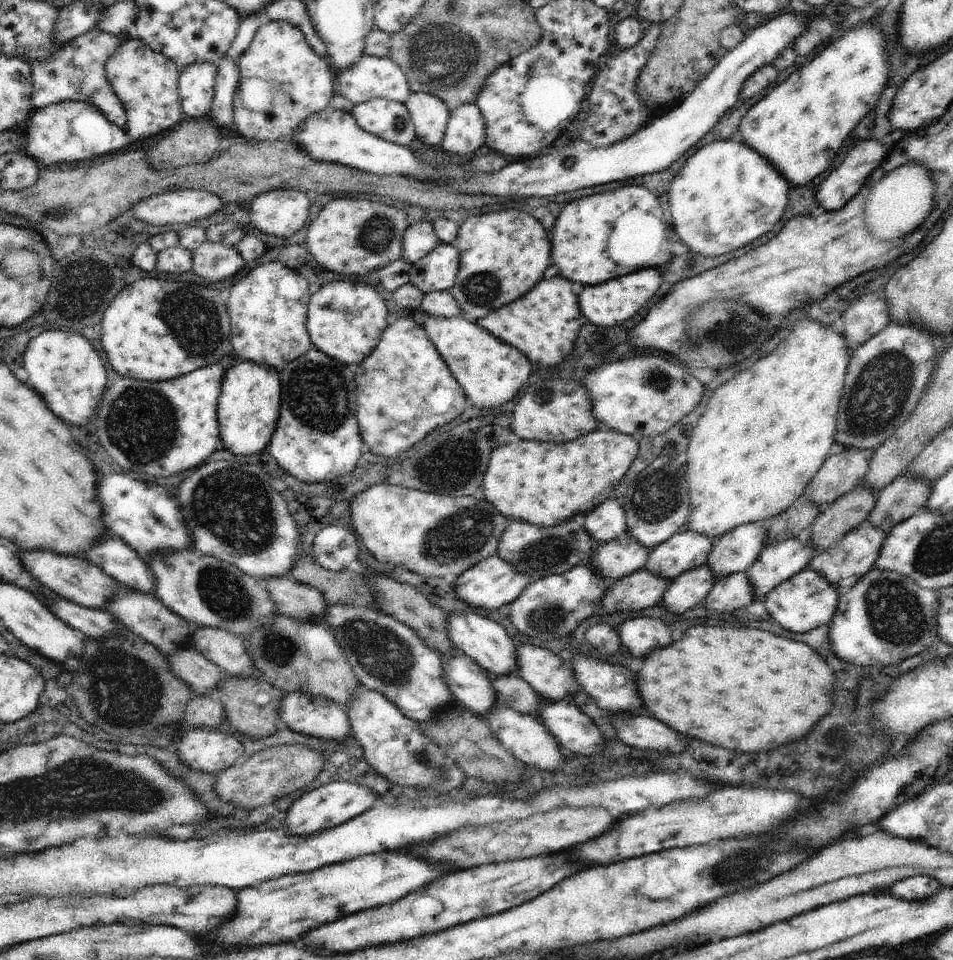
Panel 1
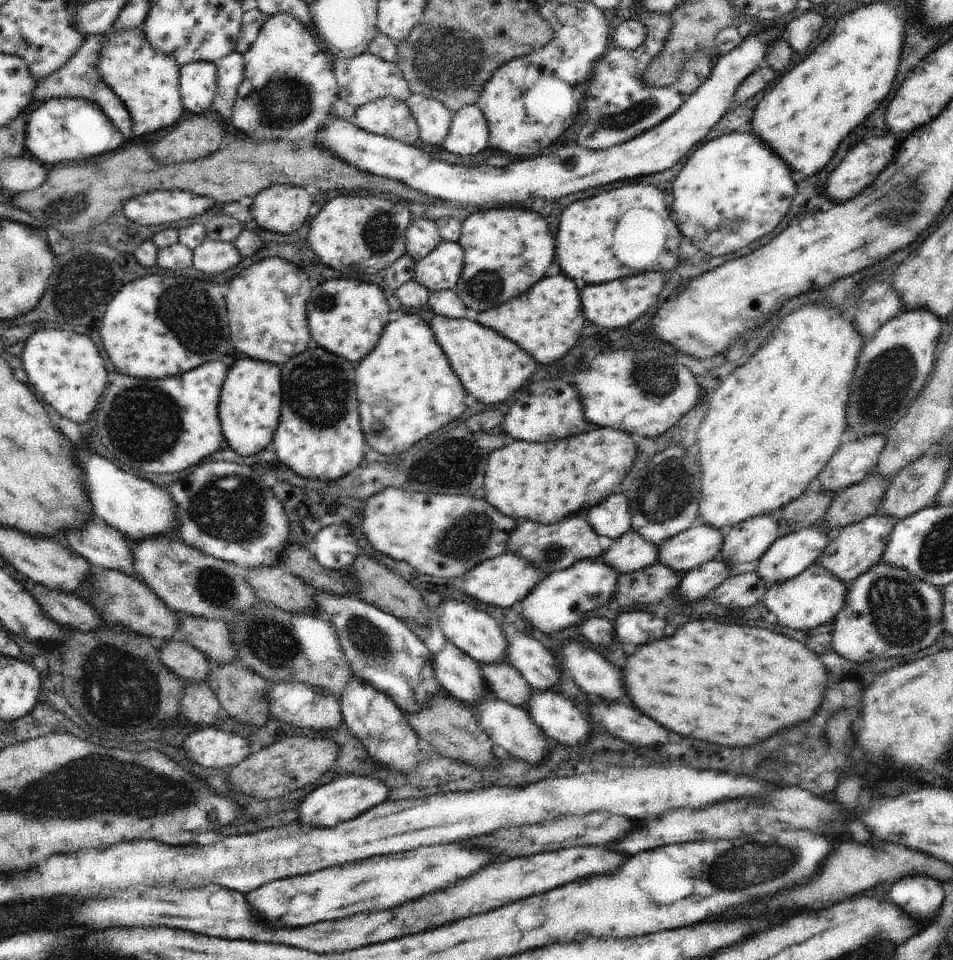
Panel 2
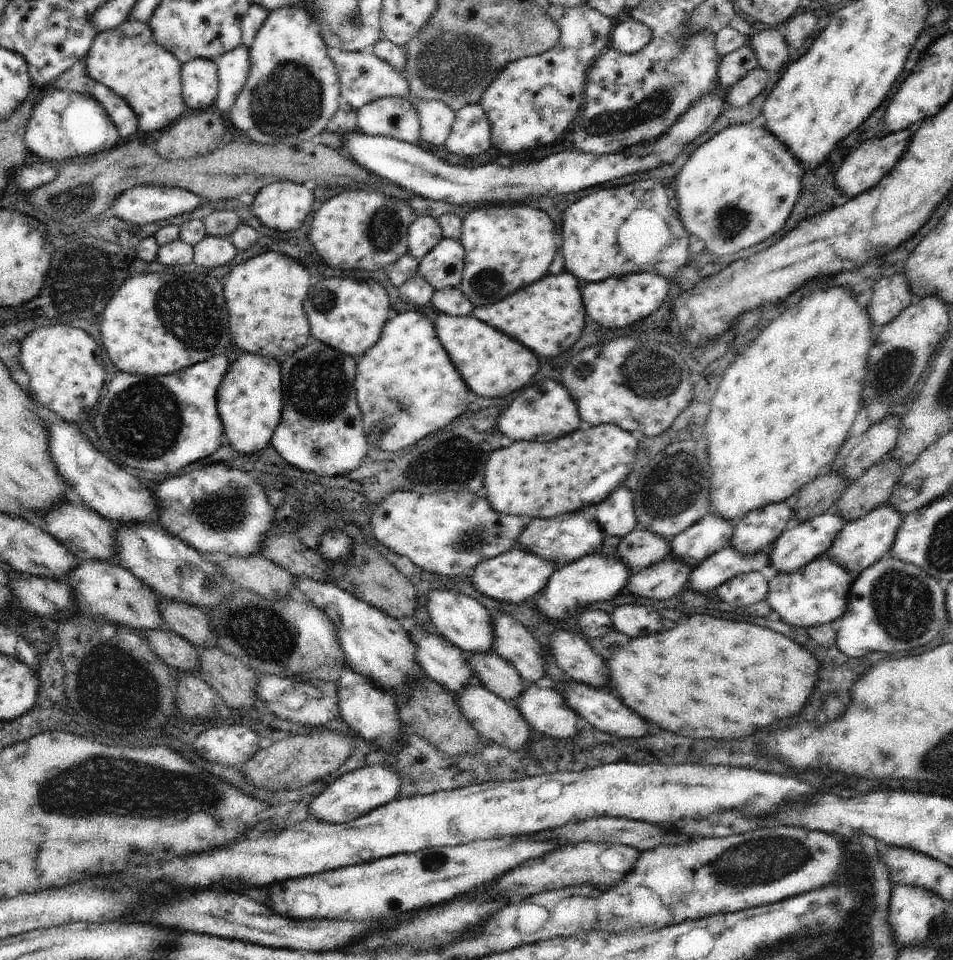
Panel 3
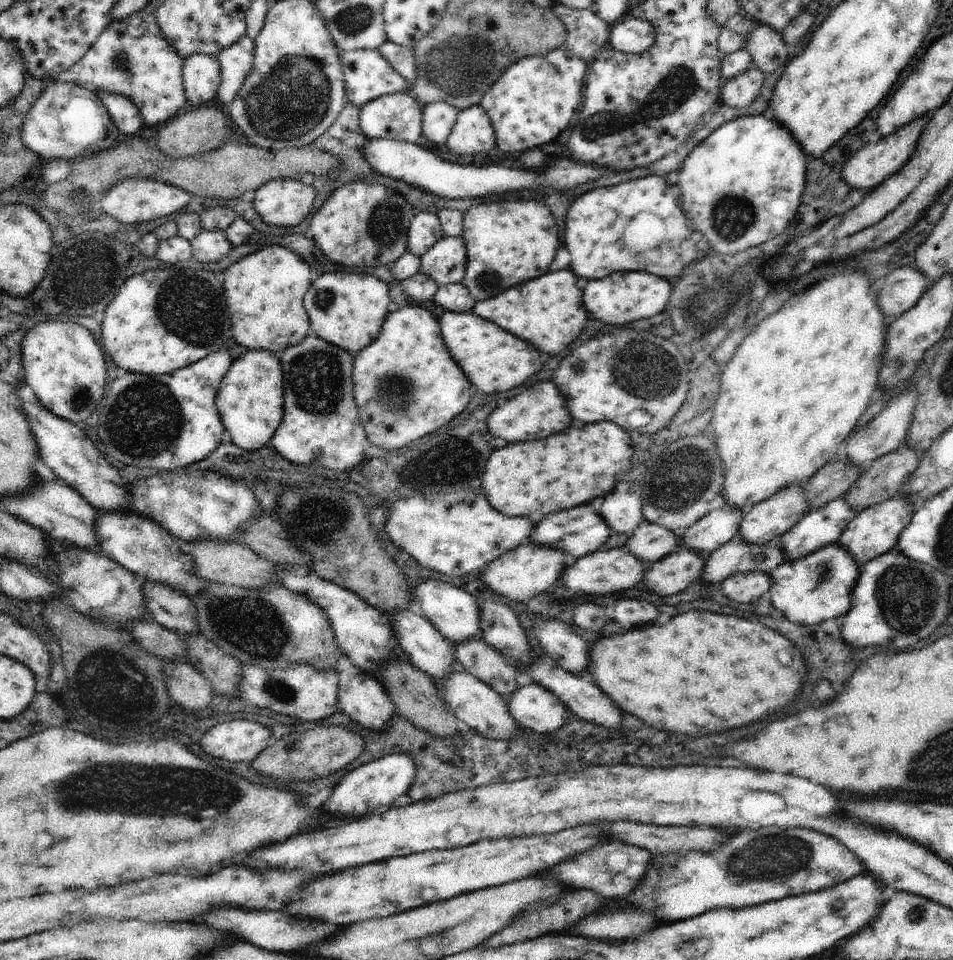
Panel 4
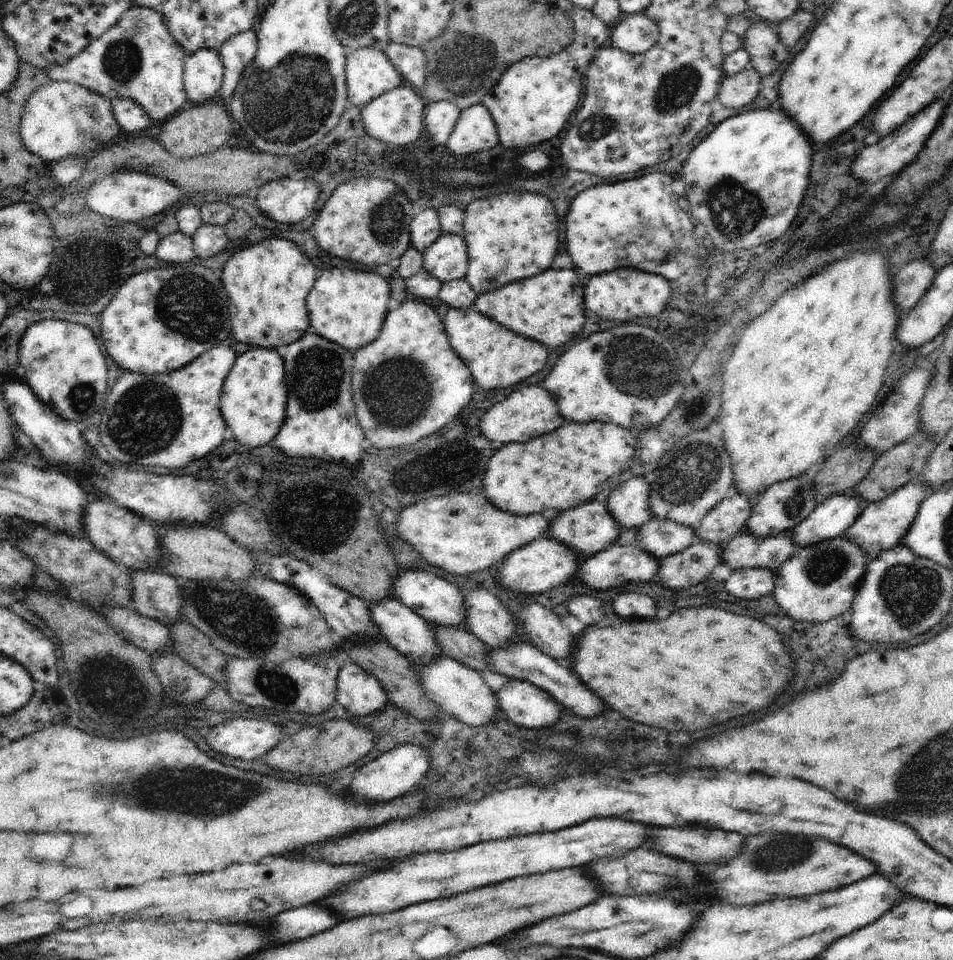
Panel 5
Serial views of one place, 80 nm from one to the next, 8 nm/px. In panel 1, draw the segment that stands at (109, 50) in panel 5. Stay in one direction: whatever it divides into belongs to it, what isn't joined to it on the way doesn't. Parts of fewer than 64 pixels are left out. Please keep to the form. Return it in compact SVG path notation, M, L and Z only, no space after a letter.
M128 38L110 55L105 64L105 75L112 90L122 101L126 111L126 132L133 145L139 146L146 138L167 133L168 128L181 122L183 112L179 95L179 76L182 70L174 61L152 50L139 38Z

